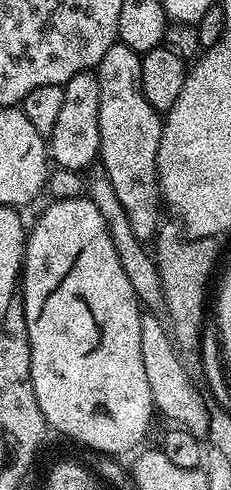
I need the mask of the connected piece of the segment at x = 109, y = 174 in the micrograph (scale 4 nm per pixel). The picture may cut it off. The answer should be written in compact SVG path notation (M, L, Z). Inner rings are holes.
M116 42L110 49L106 49L106 57L94 68L94 74L98 81L98 89L102 89L102 97L98 100L98 129L100 130L99 162L104 162L103 174L113 186L114 193L118 197L129 218L130 227L134 237L141 241L148 241L155 236L157 227L162 222L162 196L160 185L156 181L156 162L158 161L158 145L162 137L161 112L155 111L146 101L142 93L142 69L140 68L141 52L130 49L122 42Z

